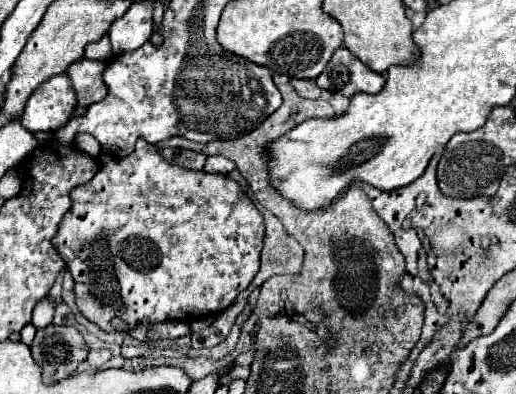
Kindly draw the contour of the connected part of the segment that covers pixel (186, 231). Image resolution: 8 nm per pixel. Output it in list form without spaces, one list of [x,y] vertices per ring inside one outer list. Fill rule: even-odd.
[[[143,137],[137,139],[137,145],[133,149],[133,153],[129,153],[123,159],[111,159],[109,163],[105,163],[91,181],[87,181],[85,185],[79,185],[71,191],[71,211],[63,217],[57,235],[53,237],[53,247],[57,249],[57,253],[61,255],[61,259],[65,261],[67,269],[71,271],[73,279],[75,279],[75,299],[77,299],[77,307],[81,309],[81,313],[93,321],[95,325],[99,325],[103,331],[121,331],[125,333],[125,329],[133,327],[139,321],[189,321],[195,317],[205,317],[211,313],[221,313],[225,311],[233,299],[253,281],[253,277],[257,275],[259,269],[259,253],[261,253],[261,245],[263,245],[263,237],[265,237],[265,223],[261,221],[261,213],[257,211],[257,207],[253,205],[253,201],[245,195],[245,191],[239,187],[237,181],[229,179],[227,175],[221,173],[203,173],[203,171],[191,171],[191,169],[181,169],[179,165],[169,165],[169,161],[165,161],[165,157],[161,157],[159,149],[151,143],[147,143]],[[101,251],[107,257],[107,261],[101,261]],[[107,277],[117,281],[117,289],[115,291],[107,291]],[[99,279],[103,279],[103,287],[97,289]]]

